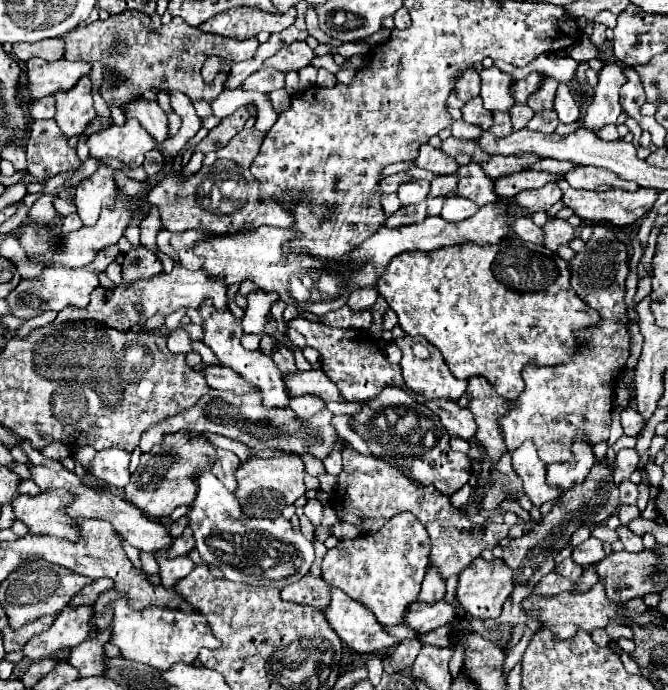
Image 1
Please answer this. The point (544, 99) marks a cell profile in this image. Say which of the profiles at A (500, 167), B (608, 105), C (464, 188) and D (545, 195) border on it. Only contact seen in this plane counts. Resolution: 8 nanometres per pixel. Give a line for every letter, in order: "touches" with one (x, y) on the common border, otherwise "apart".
A: apart
B: apart
C: apart
D: apart

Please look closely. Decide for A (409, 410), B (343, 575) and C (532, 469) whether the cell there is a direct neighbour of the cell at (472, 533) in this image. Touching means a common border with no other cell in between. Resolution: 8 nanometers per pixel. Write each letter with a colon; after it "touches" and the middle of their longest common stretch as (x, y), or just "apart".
A: touches (436, 489)
B: touches (418, 521)
C: apart

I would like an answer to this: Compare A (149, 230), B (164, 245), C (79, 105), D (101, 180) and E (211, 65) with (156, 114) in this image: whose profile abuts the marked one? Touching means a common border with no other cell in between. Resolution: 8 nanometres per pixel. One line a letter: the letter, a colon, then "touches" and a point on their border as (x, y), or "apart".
A: apart
B: apart
C: apart
D: apart
E: apart

